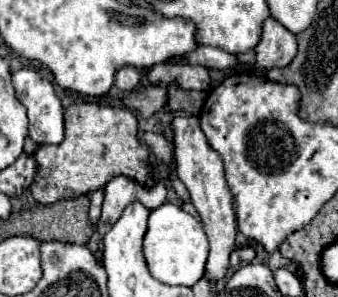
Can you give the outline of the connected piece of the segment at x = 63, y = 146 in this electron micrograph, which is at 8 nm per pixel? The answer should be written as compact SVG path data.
M76 101L65 109L64 139L58 145L42 145L34 153L38 175L30 187L38 203L56 203L102 189L112 177L124 175L144 187L152 187L154 167L148 161L148 147L138 139L138 119L130 109Z

